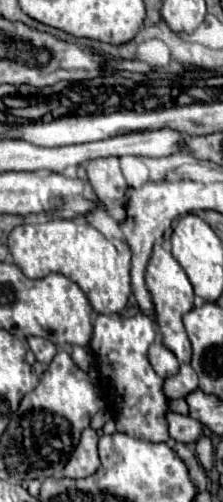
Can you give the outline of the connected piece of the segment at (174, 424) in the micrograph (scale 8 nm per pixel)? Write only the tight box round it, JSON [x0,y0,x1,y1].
[167,412,201,444]

